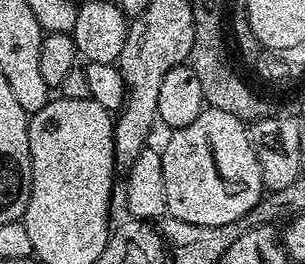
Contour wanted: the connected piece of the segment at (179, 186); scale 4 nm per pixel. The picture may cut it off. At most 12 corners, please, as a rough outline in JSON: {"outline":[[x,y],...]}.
{"outline":[[205,108],[160,150],[165,211],[230,224],[264,197],[250,130]]}

